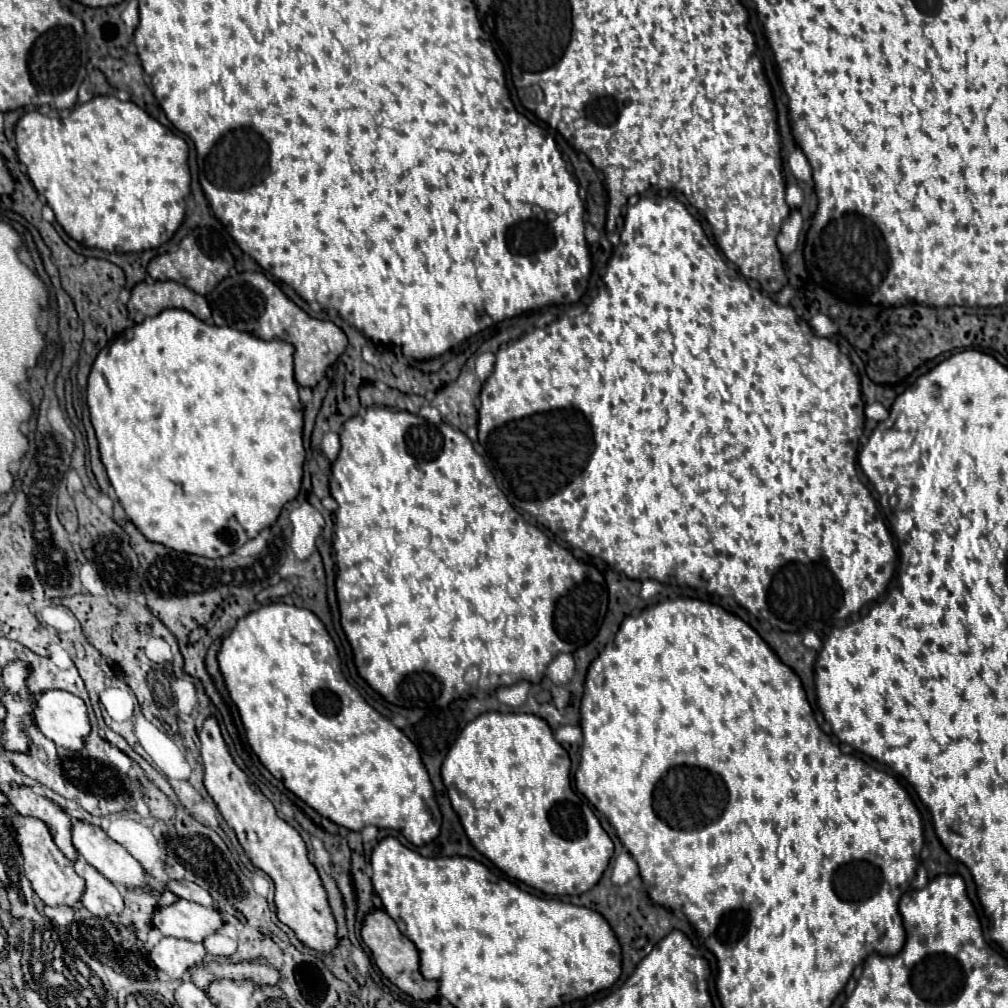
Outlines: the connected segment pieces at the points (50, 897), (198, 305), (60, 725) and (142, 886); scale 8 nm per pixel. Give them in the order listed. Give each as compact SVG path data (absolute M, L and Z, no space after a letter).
M20 816L16 834L18 834L16 840L18 840L20 852L24 856L24 872L26 872L28 880L32 882L32 888L40 896L40 900L46 906L62 906L64 904L64 906L76 908L76 904L80 904L80 898L84 894L84 880L74 872L72 862L52 842L50 832L46 830L46 824L38 822L36 818Z
M156 280L156 284L140 282L132 288L132 296L128 300L128 314L138 324L146 316L154 316L166 308L184 308L204 322L212 322L212 314L204 296L186 288L184 284L176 284L172 280Z
M64 690L38 694L38 710L34 710L34 718L46 738L68 750L82 750L92 730L84 700Z
M76 822L72 826L72 842L74 842L74 848L78 850L78 854L82 858L86 858L104 878L108 878L116 886L130 888L130 884L136 882L138 890L150 890L150 886L146 882L146 872L144 872L142 864L124 846L120 846L118 842L114 842L112 838L108 838L102 828L92 826L92 824L84 824L84 822Z

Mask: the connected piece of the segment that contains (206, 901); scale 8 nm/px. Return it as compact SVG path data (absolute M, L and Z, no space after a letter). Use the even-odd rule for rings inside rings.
M186 880L168 882L168 890L178 894L184 900L190 900L190 902L196 902L196 904L202 904L202 906L214 906L214 898L210 896L210 892L200 888L194 882L186 882Z

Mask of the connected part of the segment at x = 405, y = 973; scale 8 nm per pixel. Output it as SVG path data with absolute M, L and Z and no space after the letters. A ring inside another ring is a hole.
M374 910L366 916L364 926L362 926L362 938L364 938L366 946L372 950L376 966L402 992L410 994L414 1000L424 1000L424 1002L430 1002L438 996L438 984L436 982L426 982L426 978L420 972L420 956L418 956L416 944L398 930L396 922L390 920L390 916L384 910ZM426 984L428 984L428 990L426 990Z

